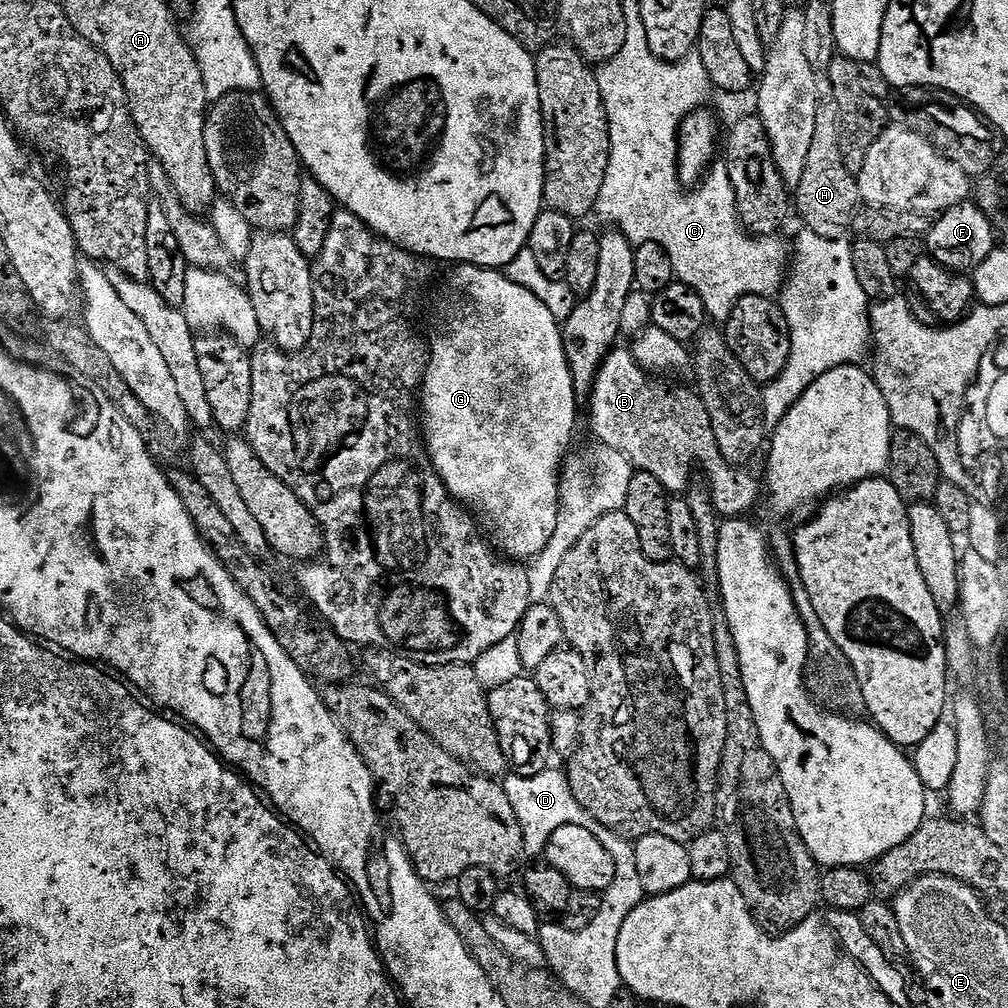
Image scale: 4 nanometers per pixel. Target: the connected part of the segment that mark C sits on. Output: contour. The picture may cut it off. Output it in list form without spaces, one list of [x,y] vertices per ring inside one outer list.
[[[727,163],[711,165],[699,185],[699,193],[700,196],[692,196],[688,204],[676,204],[676,208],[672,208],[672,224],[628,224],[628,228],[640,228],[640,232],[644,232],[644,243],[657,243],[666,252],[675,279],[696,292],[709,321],[723,326],[728,323],[734,306],[744,296],[775,297],[779,293],[790,267],[790,248],[779,240],[779,235],[753,234],[746,230],[736,204],[736,189],[728,177]]]

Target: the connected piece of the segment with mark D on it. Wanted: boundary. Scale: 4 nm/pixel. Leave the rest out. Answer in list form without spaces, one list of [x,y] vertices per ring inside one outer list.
[[[545,768],[532,776],[521,776],[519,773],[514,772],[507,775],[502,783],[510,804],[514,807],[514,812],[518,815],[518,820],[523,826],[525,857],[541,857],[545,853],[547,840],[556,828],[568,824],[582,826],[592,832],[598,843],[605,848],[608,856],[612,858],[614,878],[609,888],[616,888],[616,886],[634,882],[636,884],[634,892],[643,898],[645,897],[646,893],[638,875],[638,864],[635,861],[635,845],[627,837],[620,836],[616,831],[612,831],[609,827],[602,825],[581,806],[578,800],[574,798],[573,791],[570,790],[567,775],[561,769],[558,771]]]

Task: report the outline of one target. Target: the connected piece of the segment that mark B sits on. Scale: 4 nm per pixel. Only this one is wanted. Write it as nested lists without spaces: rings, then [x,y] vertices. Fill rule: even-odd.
[[[627,347],[619,348],[604,357],[588,400],[592,400],[588,420],[601,445],[624,455],[633,469],[654,474],[668,494],[683,493],[689,487],[692,468],[700,467],[708,475],[706,490],[717,515],[745,515],[745,510],[755,504],[758,490],[760,494],[759,481],[757,484],[743,467],[729,464],[718,450],[710,416],[699,395],[691,387],[664,388],[663,379],[653,378],[641,369]]]

